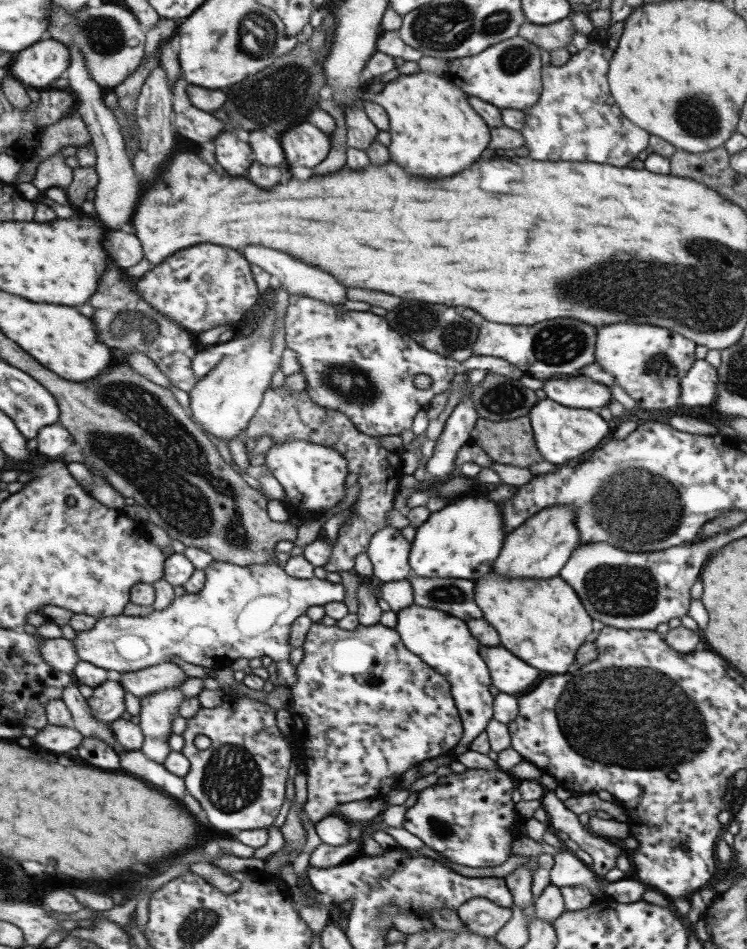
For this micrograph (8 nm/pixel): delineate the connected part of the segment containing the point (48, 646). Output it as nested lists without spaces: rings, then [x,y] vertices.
[[[67,639],[41,640],[39,651],[41,652],[41,659],[51,669],[59,673],[71,674],[75,664],[79,662],[77,652],[75,652],[73,645]]]

